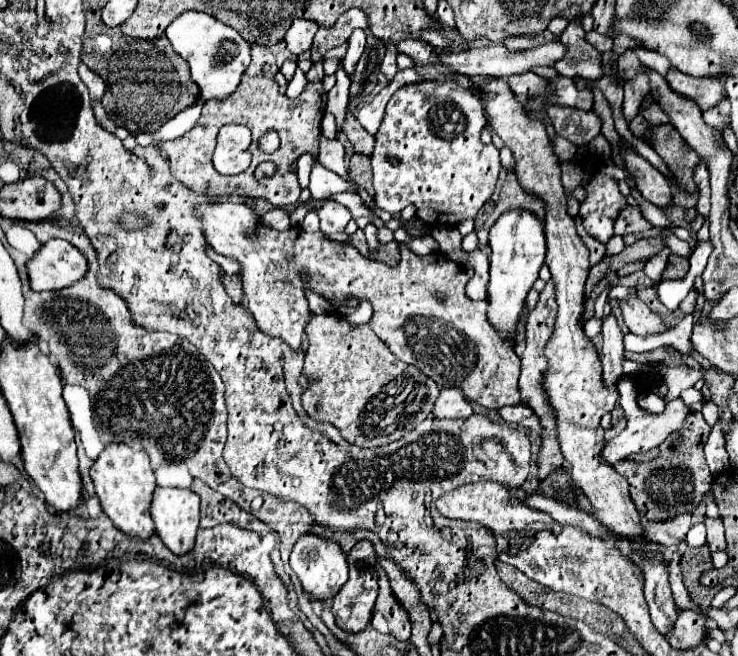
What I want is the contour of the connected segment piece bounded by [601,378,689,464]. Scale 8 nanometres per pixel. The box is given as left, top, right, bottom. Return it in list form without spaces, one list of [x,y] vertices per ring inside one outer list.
[[[623,378],[617,384],[617,390],[619,390],[619,404],[621,404],[621,408],[629,410],[629,422],[627,422],[627,428],[619,436],[615,436],[615,438],[611,438],[611,440],[605,442],[605,448],[601,452],[601,458],[603,458],[605,464],[613,464],[617,460],[623,460],[631,452],[647,452],[647,450],[659,446],[671,432],[675,432],[677,428],[681,428],[681,424],[685,422],[685,418],[689,414],[689,408],[685,406],[685,402],[681,398],[671,400],[661,414],[647,414],[637,404],[637,394],[639,392],[637,392],[637,386],[635,386],[635,382],[631,378]]]

